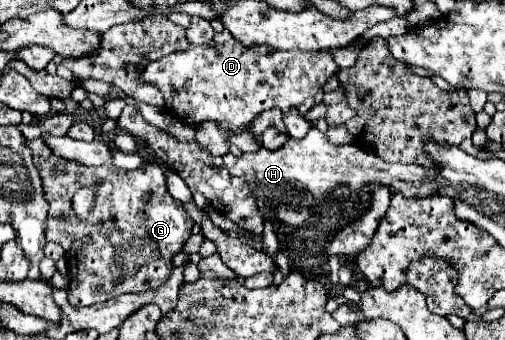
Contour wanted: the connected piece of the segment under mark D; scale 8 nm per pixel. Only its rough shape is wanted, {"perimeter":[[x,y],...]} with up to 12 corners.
{"perimeter":[[214,33],[140,73],[186,125],[242,133],[340,67],[328,51],[244,47]]}

